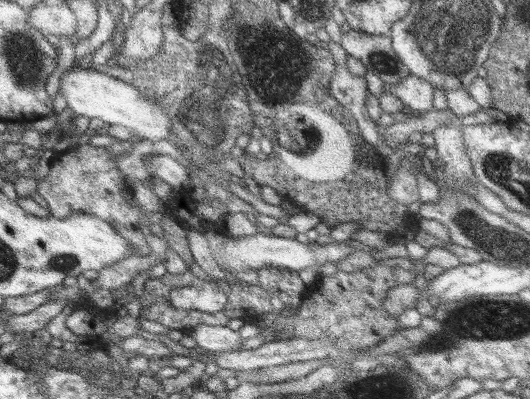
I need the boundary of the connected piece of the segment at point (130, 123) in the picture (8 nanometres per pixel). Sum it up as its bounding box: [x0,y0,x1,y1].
[59,67,173,143]

